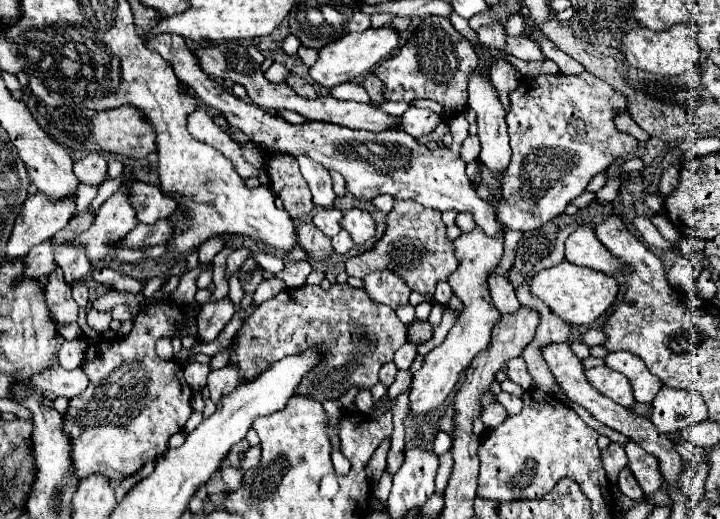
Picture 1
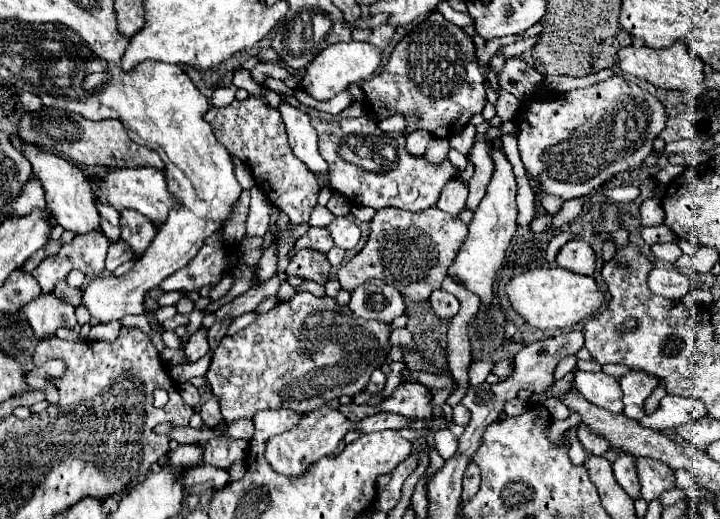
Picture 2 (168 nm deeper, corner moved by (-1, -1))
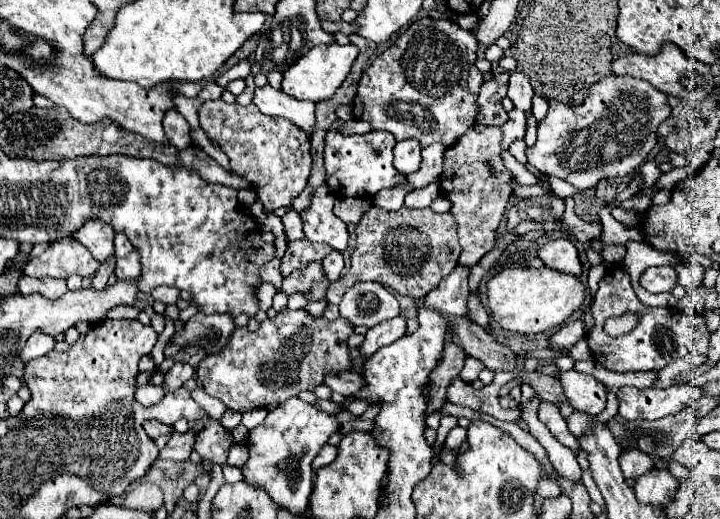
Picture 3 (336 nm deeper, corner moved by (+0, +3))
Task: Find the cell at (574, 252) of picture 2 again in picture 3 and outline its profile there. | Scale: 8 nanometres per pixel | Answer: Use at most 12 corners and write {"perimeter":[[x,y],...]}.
{"perimeter":[[567,238],[539,250],[545,266],[573,276],[583,272],[577,248]]}

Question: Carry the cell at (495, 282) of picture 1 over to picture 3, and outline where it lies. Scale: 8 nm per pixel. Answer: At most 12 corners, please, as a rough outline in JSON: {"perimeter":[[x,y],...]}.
{"perimeter":[[473,357],[465,359],[459,378],[470,384],[485,366]]}

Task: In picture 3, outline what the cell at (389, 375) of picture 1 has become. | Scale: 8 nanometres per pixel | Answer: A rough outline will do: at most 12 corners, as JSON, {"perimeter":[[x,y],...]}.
{"perimeter":[[357,372],[325,376],[325,384],[343,396],[355,396],[365,388]]}

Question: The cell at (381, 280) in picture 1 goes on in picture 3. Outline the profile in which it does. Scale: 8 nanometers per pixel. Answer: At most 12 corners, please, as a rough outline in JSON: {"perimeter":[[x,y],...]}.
{"perimeter":[[357,282],[339,314],[373,328],[399,316],[399,302],[379,282]]}

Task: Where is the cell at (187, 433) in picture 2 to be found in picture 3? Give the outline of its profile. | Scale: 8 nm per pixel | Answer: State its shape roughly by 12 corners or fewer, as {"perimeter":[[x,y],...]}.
{"perimeter":[[147,420],[145,432],[149,438],[171,436],[173,426],[161,424],[159,420]]}

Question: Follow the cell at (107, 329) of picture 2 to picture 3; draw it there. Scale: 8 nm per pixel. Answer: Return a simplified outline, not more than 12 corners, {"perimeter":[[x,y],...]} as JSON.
{"perimeter":[[116,306],[109,316],[117,320],[137,319],[140,310]]}

